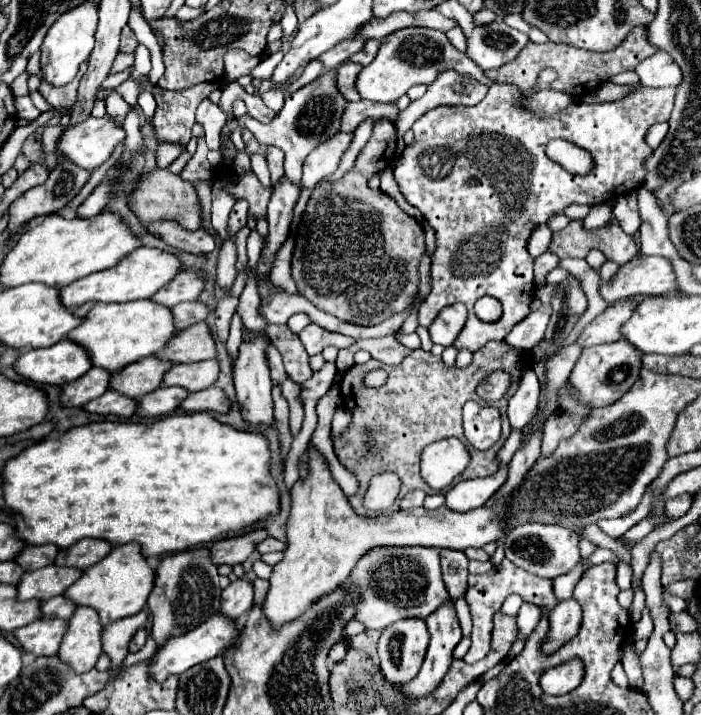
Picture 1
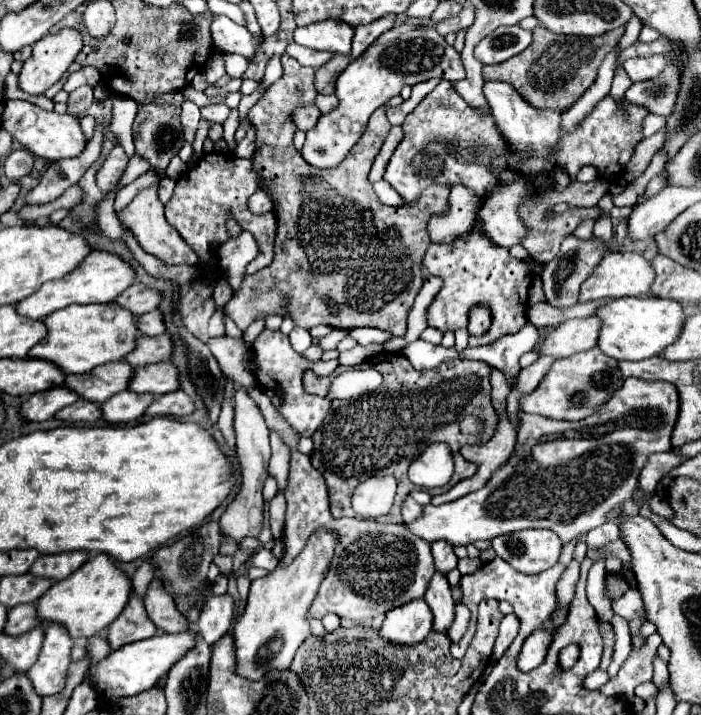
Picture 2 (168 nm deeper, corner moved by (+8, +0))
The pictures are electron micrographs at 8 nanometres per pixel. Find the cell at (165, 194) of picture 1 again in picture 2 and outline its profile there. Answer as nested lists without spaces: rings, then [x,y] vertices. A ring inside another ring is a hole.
[[[115,146],[111,150],[111,154],[107,156],[107,160],[103,162],[103,166],[99,168],[99,172],[97,172],[97,186],[101,188],[103,194],[117,188],[117,184],[121,180],[121,174],[125,172],[127,164],[129,164],[129,156],[125,154],[125,150],[121,146]]]

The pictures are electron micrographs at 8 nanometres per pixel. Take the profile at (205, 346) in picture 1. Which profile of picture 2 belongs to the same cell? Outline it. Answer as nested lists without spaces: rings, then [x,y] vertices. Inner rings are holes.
[[[167,332],[161,336],[153,336],[153,338],[141,336],[137,338],[137,350],[129,354],[127,362],[139,368],[139,366],[149,366],[157,362],[167,362],[171,360],[171,354],[173,354],[173,340]]]

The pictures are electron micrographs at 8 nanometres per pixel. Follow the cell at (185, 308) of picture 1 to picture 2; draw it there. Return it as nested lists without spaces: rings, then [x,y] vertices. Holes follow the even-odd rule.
[[[151,310],[143,316],[139,316],[139,322],[137,322],[141,334],[147,334],[147,336],[159,336],[165,332],[165,320],[163,320],[163,312],[161,310]]]

